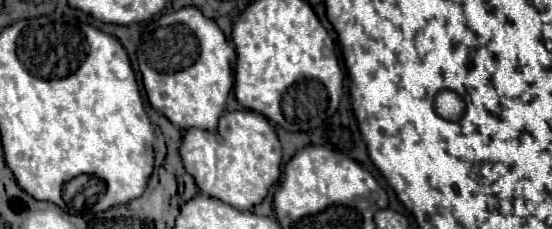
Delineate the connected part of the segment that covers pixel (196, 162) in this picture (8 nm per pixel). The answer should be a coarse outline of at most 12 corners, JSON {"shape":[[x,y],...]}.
{"shape":[[256,111],[192,127],[182,163],[240,211],[280,179],[282,145]]}

